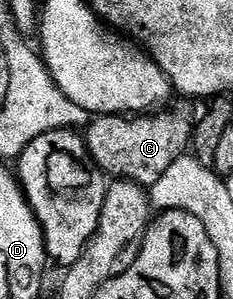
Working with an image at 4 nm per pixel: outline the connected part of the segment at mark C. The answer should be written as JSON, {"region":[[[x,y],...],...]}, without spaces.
{"region":[[[177,108],[174,112],[169,111],[137,114],[132,118],[96,117],[83,132],[88,159],[109,178],[131,180],[134,184],[142,186],[150,186],[158,182],[173,162],[186,155],[195,127],[194,117],[189,117],[187,109]]]}

